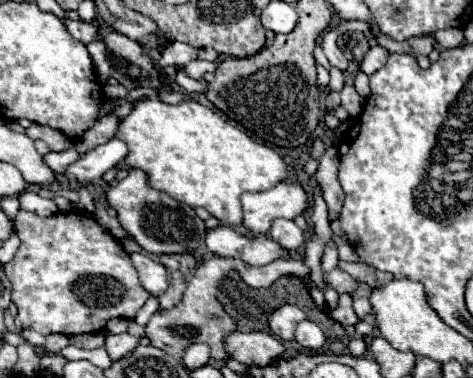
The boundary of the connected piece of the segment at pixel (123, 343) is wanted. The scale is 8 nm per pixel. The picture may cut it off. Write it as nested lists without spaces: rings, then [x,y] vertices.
[[[123,332],[123,334],[115,334],[115,336],[107,336],[105,338],[105,348],[109,352],[109,356],[113,360],[123,358],[127,352],[131,352],[135,346],[139,344],[139,338]]]

